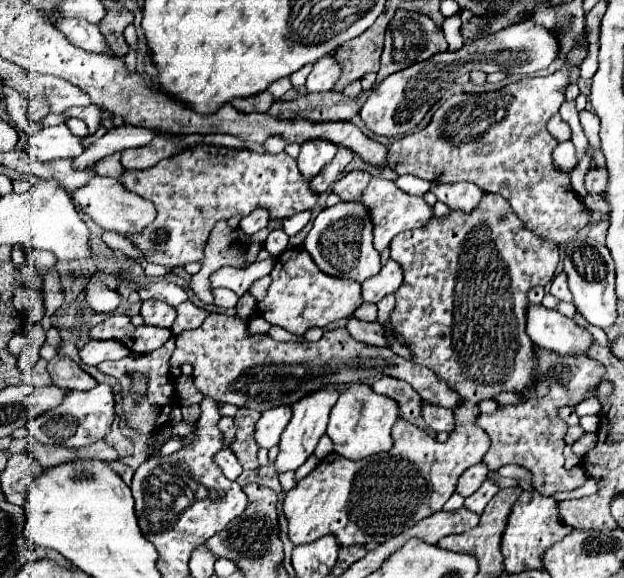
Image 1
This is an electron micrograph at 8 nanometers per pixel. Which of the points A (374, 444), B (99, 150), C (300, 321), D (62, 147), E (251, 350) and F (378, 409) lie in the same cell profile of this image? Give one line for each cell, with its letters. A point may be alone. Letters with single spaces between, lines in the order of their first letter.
A F
B
C
D
E

